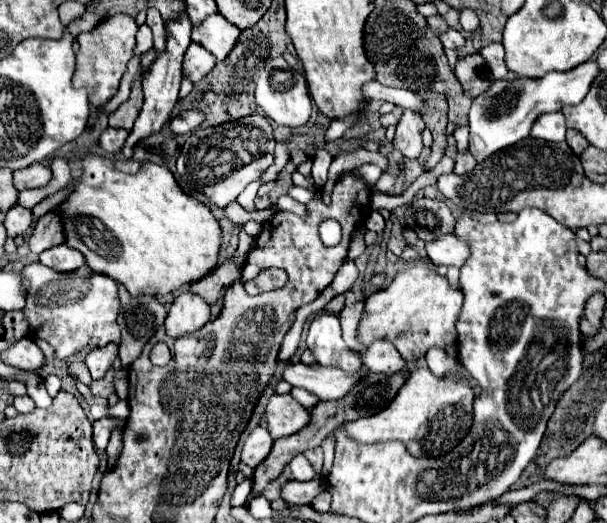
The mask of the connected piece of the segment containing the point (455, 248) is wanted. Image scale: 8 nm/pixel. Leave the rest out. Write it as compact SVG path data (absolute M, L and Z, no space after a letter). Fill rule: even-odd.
M442 235L440 239L426 243L426 251L428 251L428 259L434 265L460 267L468 259L468 247L456 235Z

